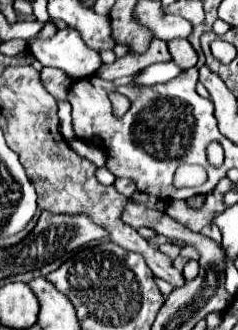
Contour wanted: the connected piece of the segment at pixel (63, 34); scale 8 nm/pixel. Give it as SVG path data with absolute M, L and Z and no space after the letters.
M73 27L59 29L53 37L29 39L29 53L49 67L63 69L69 77L81 79L93 75L101 67L101 57L97 51L89 49L79 31Z

